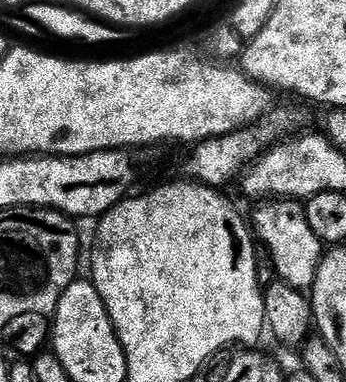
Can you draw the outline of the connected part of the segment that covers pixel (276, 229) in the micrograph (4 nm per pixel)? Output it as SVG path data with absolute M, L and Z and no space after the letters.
M269 199L258 205L261 206L257 209L255 233L260 244L269 250L272 272L293 289L312 290L323 256L323 246L307 223L304 208L298 202L288 199Z

